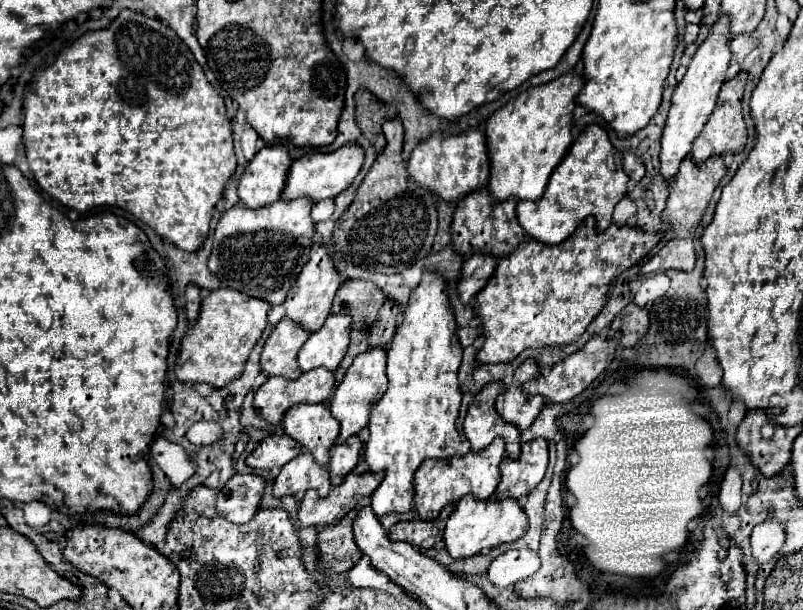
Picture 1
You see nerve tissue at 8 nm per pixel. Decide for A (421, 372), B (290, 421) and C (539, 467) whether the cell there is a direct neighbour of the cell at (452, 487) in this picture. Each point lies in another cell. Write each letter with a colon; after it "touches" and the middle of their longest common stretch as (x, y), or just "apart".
A: touches (419, 468)
B: apart
C: touches (500, 476)

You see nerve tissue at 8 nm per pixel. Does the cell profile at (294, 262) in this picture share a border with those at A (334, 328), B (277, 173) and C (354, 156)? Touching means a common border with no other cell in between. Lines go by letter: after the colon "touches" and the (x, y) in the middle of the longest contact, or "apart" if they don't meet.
A: apart
B: touches (258, 207)
C: touches (297, 198)

